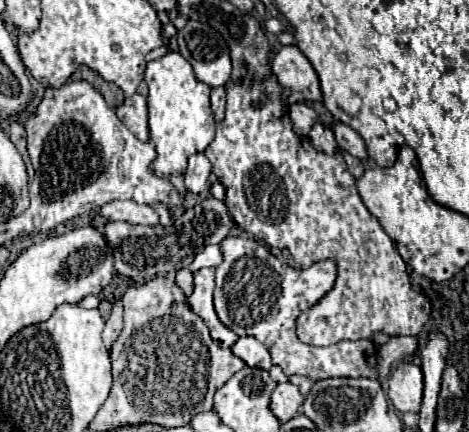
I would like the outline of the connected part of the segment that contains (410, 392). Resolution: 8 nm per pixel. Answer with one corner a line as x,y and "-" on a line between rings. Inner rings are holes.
400,362
388,376
388,398
400,412
418,412
422,386
422,370
412,362

